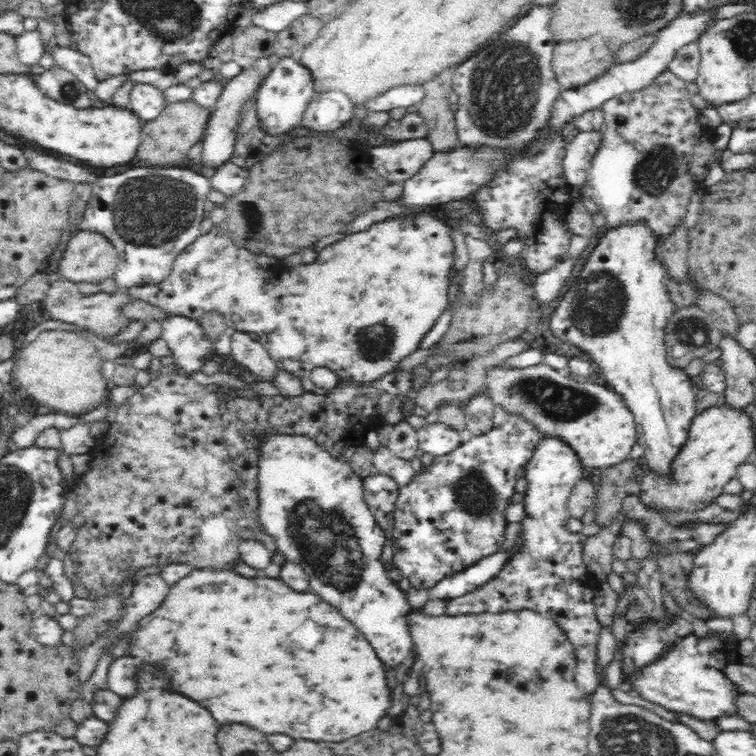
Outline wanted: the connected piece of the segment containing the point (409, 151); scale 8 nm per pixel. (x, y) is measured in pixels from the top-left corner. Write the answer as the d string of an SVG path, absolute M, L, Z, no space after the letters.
M426 137L384 144L369 150L372 168L380 172L380 176L396 183L416 174L435 153L432 143Z

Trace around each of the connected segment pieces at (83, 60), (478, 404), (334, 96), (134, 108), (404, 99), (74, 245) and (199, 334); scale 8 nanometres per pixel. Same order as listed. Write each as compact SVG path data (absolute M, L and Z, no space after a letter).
M56 45L52 55L54 66L70 71L85 88L94 91L98 86L99 80L96 78L88 56L78 52L71 46L65 48L58 45Z
M486 392L464 402L460 407L464 411L467 428L473 433L473 436L489 433L495 428L492 422L495 406L492 398Z
M340 91L315 94L305 110L301 126L312 132L334 132L352 121L354 105Z
M136 83L132 86L129 96L129 109L142 122L155 119L165 106L166 99L164 99L160 89L142 83Z
M402 85L391 88L387 93L364 103L364 108L372 112L388 112L394 108L408 108L418 105L425 97L423 85Z
M81 229L70 238L58 272L68 281L99 284L112 277L119 262L114 246L100 234Z
M176 315L164 319L161 338L172 352L178 374L203 372L206 360L216 358L214 340L205 333L197 319Z

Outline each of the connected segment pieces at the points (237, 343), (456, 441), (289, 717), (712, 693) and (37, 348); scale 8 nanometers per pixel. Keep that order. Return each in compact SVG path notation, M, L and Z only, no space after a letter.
M230 331L230 357L254 373L260 380L268 382L278 372L278 362L270 358L269 351L258 337L243 331Z
M426 423L417 430L418 446L434 457L444 456L461 445L460 432L442 423Z
M192 569L188 576L181 578L170 587L166 600L158 606L158 610L146 614L142 620L138 620L133 625L127 638L128 646L126 646L124 657L128 658L129 662L136 663L142 660L144 666L158 666L166 674L166 678L170 678L168 688L172 692L184 694L186 698L208 708L218 724L238 722L238 724L248 724L252 728L258 728L264 734L288 734L290 738L342 742L350 736L356 736L360 732L374 728L380 718L386 717L386 710L393 703L393 700L390 700L388 684L386 684L386 668L380 662L380 658L376 658L368 640L356 630L356 626L346 622L346 618L342 618L342 614L321 596L312 592L298 594L292 588L288 588L282 580L272 580L272 578L262 578L262 576L244 578L244 576L238 576L236 571L228 569Z
M714 632L712 637L689 634L660 652L654 662L624 675L623 687L630 694L638 694L673 713L688 714L700 720L715 722L725 715L737 715L734 698L739 690L722 671L728 662L739 662L737 644L732 632Z
M64 330L43 331L36 336L36 340L25 342L24 347L15 350L13 355L14 368L12 368L11 383L14 384L21 396L34 400L42 405L50 406L59 413L75 415L94 410L104 397L109 394L109 387L104 382L101 370L98 366L98 351L91 340L82 337L75 332Z

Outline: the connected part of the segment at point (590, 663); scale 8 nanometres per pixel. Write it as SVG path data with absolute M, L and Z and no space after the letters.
M556 437L541 439L524 474L528 489L522 498L524 518L520 520L522 529L517 534L520 541L517 542L516 552L504 562L502 570L492 580L458 599L446 600L445 614L532 610L550 617L570 641L577 662L574 681L586 698L590 699L600 684L596 673L596 646L603 626L596 617L593 599L598 580L587 570L583 561L584 543L588 537L566 529L566 520L571 517L567 502L576 483L582 478L582 469L580 459L566 443Z

